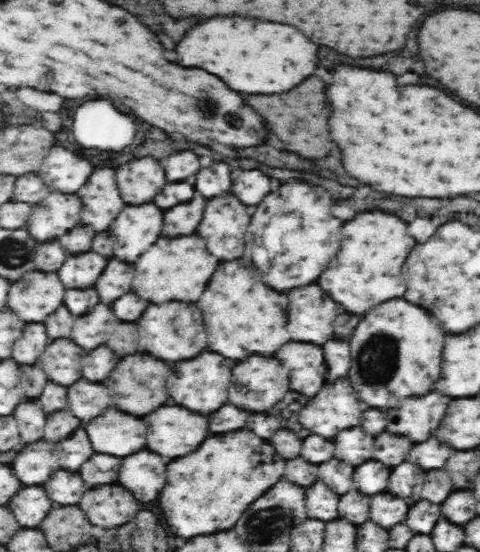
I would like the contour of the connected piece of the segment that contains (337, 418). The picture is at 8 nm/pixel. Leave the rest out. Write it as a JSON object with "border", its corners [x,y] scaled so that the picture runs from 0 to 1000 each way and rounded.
{"border":[[[706,687],[690,697],[677,697],[652,719],[652,726],[627,745],[623,763],[635,777],[648,777],[669,792],[694,792],[710,777],[748,770],[748,755],[765,737],[769,734],[748,726],[727,690]]]}

